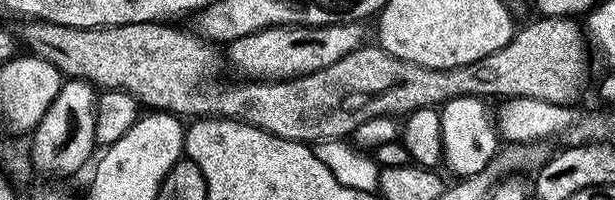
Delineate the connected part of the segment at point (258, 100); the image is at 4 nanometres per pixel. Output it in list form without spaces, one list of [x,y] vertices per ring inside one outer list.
[[[536,17],[536,22],[531,22],[527,27],[516,29],[515,34],[511,38],[509,44],[505,44],[505,48],[497,48],[497,52],[489,52],[489,56],[481,56],[481,60],[473,60],[473,64],[465,64],[457,68],[449,68],[448,70],[434,70],[433,68],[425,68],[421,64],[413,64],[409,60],[401,60],[397,56],[393,56],[389,52],[385,52],[378,45],[364,44],[358,50],[354,50],[349,56],[345,56],[341,60],[337,60],[337,64],[329,64],[329,68],[321,68],[312,74],[302,74],[296,78],[280,78],[278,80],[235,80],[239,82],[231,82],[226,86],[225,83],[219,79],[219,58],[221,62],[221,54],[219,54],[212,43],[202,40],[198,35],[185,34],[181,30],[177,30],[171,24],[164,24],[162,21],[135,23],[128,26],[119,27],[97,27],[92,30],[85,28],[63,27],[61,24],[51,22],[43,22],[36,20],[27,20],[20,23],[19,32],[17,31],[18,41],[23,43],[30,49],[28,50],[32,55],[40,57],[41,60],[47,60],[50,64],[56,66],[63,76],[67,78],[83,78],[85,81],[91,83],[96,88],[106,90],[120,90],[121,93],[129,93],[136,99],[139,104],[151,106],[152,111],[155,112],[170,112],[176,116],[184,116],[188,114],[188,119],[198,120],[200,118],[233,118],[241,122],[247,122],[251,126],[261,128],[270,134],[276,134],[278,138],[288,138],[294,142],[306,142],[314,144],[318,141],[329,142],[332,140],[343,140],[348,136],[354,135],[355,130],[361,124],[365,124],[365,120],[375,118],[379,114],[388,116],[406,116],[412,110],[420,110],[421,108],[429,108],[430,106],[439,108],[444,103],[455,97],[465,97],[467,95],[475,95],[484,100],[491,100],[491,98],[499,98],[498,100],[506,100],[508,98],[540,98],[546,102],[558,102],[560,104],[571,104],[575,97],[583,90],[583,81],[587,78],[587,50],[589,51],[588,43],[585,41],[585,30],[582,25],[579,26],[574,17]]]

